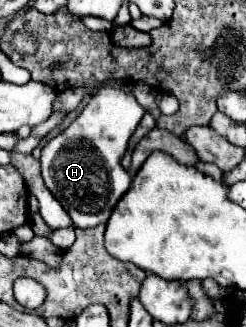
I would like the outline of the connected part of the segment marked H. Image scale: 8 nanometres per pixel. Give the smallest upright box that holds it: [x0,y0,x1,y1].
[43,87,145,229]

